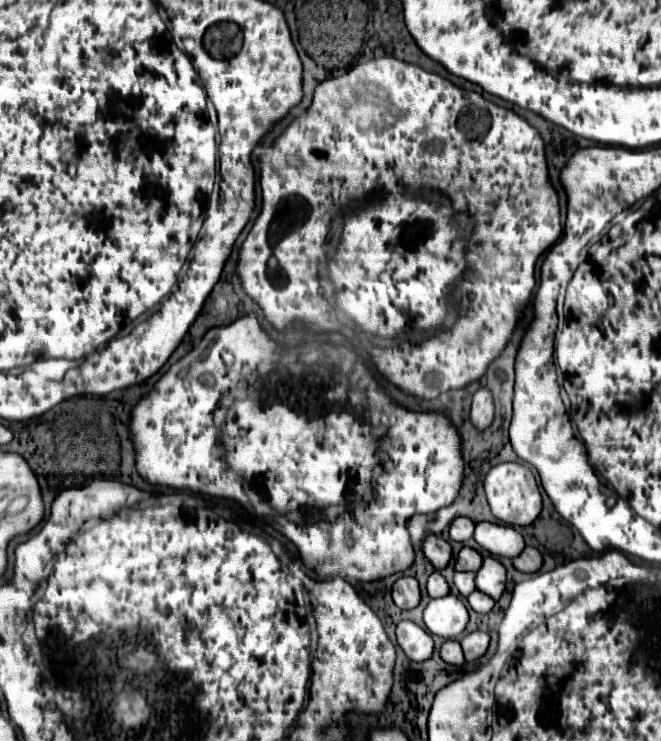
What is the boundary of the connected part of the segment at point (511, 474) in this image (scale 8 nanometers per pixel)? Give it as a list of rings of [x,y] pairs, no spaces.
[[[516,462],[494,466],[484,480],[484,492],[492,508],[492,514],[508,526],[528,526],[542,512],[542,496],[540,496],[536,478],[528,466],[522,466]]]

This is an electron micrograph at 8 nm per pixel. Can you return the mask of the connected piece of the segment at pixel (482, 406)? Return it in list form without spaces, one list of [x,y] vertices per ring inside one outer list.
[[[480,388],[474,394],[470,420],[478,430],[484,430],[492,424],[492,420],[494,420],[494,400],[492,400],[492,394],[490,394],[488,388]]]

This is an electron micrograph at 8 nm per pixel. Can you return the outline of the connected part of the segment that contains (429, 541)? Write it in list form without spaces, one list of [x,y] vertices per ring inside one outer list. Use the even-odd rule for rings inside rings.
[[[432,534],[424,540],[424,554],[436,570],[444,570],[452,558],[452,546],[446,540]]]

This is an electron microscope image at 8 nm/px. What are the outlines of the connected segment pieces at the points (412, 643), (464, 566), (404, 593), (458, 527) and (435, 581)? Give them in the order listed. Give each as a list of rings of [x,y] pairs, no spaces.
[[[408,620],[400,622],[396,626],[396,638],[398,638],[398,644],[404,650],[404,654],[414,662],[424,662],[434,652],[432,636],[414,622],[408,622]]]
[[[464,546],[456,558],[456,570],[464,572],[478,572],[482,566],[482,554],[470,546]]]
[[[410,576],[400,578],[392,588],[392,598],[396,606],[402,610],[416,608],[420,604],[420,588],[418,588],[416,578],[410,578]]]
[[[456,518],[450,526],[450,538],[456,542],[466,542],[472,538],[476,524],[470,518]]]
[[[434,572],[428,578],[428,594],[430,594],[430,598],[442,598],[442,596],[450,594],[450,586],[440,572]]]

